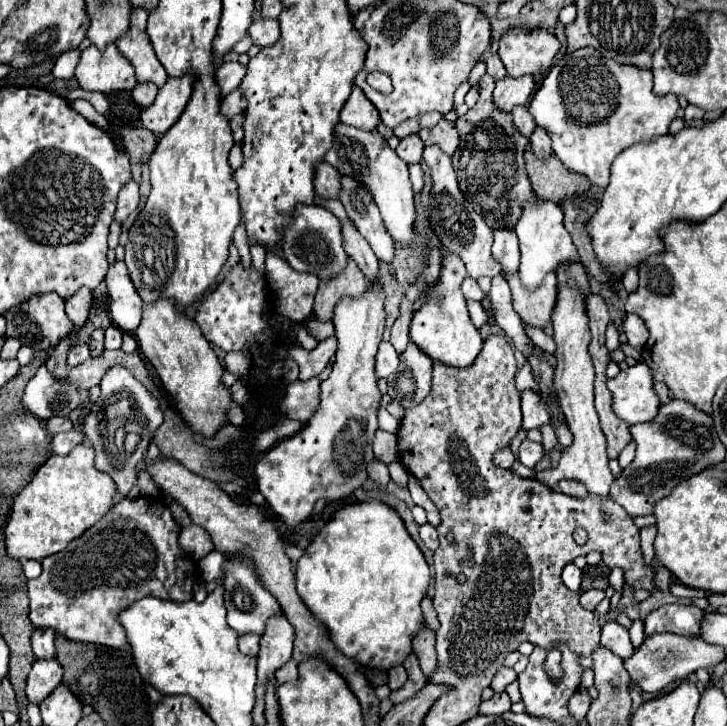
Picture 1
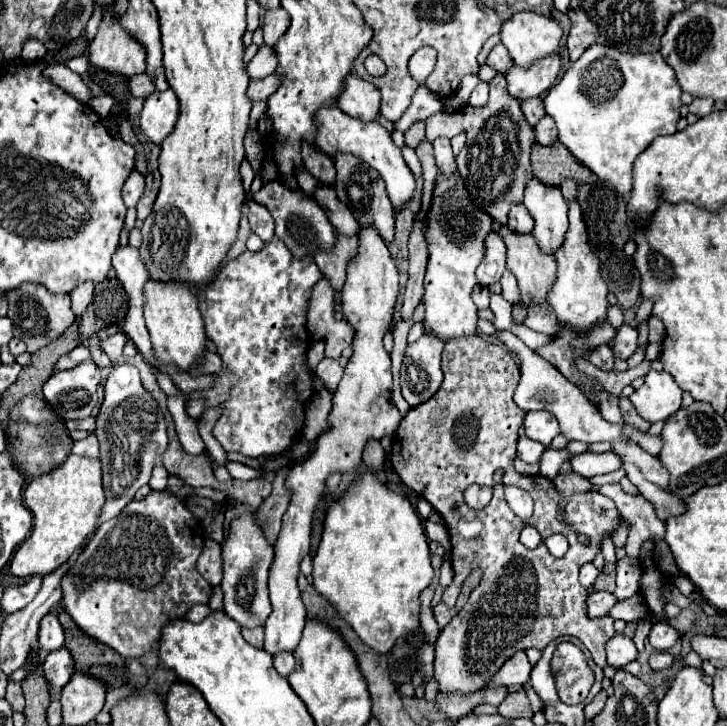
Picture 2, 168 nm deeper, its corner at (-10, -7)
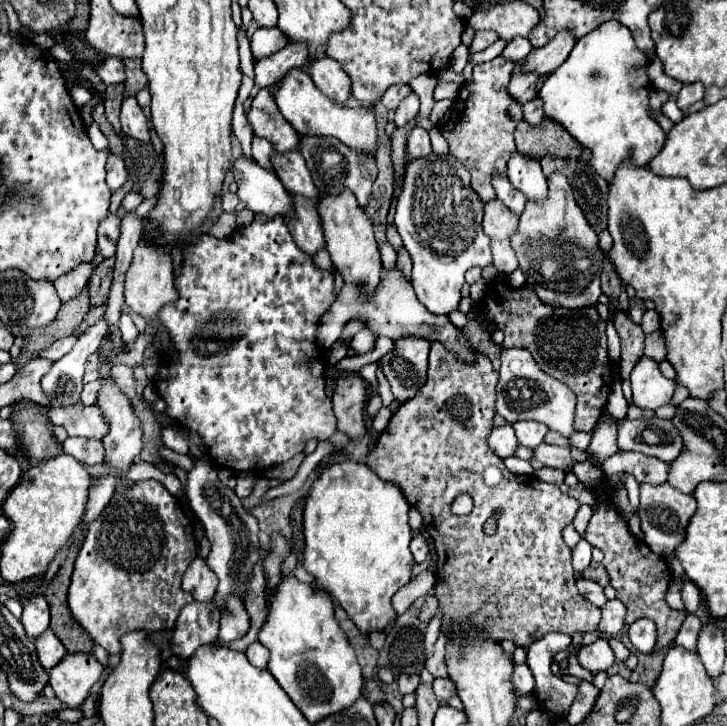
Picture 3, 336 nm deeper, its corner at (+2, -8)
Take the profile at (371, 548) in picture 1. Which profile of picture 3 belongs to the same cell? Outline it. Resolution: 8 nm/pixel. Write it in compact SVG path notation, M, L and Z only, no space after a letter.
M344 460L324 468L320 478L312 484L304 508L304 570L316 578L316 586L338 600L348 618L356 624L362 636L382 632L398 614L392 608L392 596L412 578L412 528L408 524L408 500L398 486L380 480L366 464Z

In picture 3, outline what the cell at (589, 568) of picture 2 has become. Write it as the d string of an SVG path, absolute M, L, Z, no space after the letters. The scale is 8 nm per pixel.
M580 540L574 548L572 548L572 566L574 566L574 572L576 574L582 574L582 570L590 564L590 552L592 552L594 546L588 546L586 540Z

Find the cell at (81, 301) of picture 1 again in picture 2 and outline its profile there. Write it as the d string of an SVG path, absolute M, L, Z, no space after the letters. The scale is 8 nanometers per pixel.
M92 281L80 283L78 287L72 289L70 297L72 297L72 311L74 311L76 317L80 317L86 311L86 307L92 301L92 295L94 295L94 283Z

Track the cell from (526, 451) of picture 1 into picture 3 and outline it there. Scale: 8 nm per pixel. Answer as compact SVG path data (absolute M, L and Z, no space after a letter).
M510 424L506 426L496 426L492 434L488 436L488 446L500 456L500 458L510 458L514 456L518 448L518 440L514 434L514 428Z

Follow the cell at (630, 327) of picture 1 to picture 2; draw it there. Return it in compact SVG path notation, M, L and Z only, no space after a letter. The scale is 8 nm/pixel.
M650 317L650 321L648 321L648 329L650 329L650 335L648 335L648 341L650 343L662 343L662 339L664 339L664 323L658 319L658 317Z

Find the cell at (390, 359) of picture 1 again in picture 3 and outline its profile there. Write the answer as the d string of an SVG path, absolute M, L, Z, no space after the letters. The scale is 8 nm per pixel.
M362 330L362 332L358 332L354 336L354 340L352 340L350 346L352 346L352 350L356 354L368 354L368 352L374 350L374 340L376 340L374 334L370 334L368 330Z

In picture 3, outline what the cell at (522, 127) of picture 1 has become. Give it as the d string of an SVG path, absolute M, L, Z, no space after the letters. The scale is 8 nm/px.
M514 68L512 72L512 80L510 80L510 86L508 86L508 92L512 94L512 98L518 102L518 104L524 104L528 100L534 100L536 98L536 80L538 76L534 74L522 74L518 68Z

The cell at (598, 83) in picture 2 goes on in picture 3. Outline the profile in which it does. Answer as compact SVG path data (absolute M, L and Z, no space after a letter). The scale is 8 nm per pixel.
M610 20L582 36L572 48L568 60L546 78L544 86L538 92L544 104L546 118L560 124L564 130L568 130L568 134L572 134L576 142L582 144L582 148L592 152L590 164L606 182L612 182L616 168L626 160L630 160L634 166L646 166L648 160L656 156L656 152L660 152L664 144L666 134L650 114L648 106L650 92L654 88L648 78L648 66L650 60L644 52L636 50L630 30L616 20Z

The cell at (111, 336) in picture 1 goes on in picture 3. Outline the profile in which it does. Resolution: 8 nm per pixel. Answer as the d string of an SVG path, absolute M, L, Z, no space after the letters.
M68 336L68 338L56 340L56 342L52 344L52 348L48 348L48 350L44 350L44 352L42 352L42 358L54 360L54 362L56 362L56 360L60 360L64 354L68 354L68 352L74 348L76 340L78 340L78 336Z

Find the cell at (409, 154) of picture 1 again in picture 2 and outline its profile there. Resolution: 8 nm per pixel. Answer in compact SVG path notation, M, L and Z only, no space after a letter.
M416 121L406 133L404 133L404 137L406 137L406 145L410 145L410 147L416 147L416 143L422 143L426 137L424 137L424 121Z

